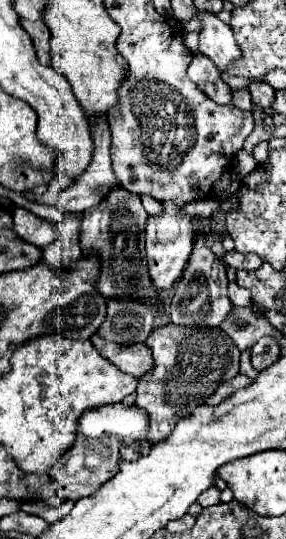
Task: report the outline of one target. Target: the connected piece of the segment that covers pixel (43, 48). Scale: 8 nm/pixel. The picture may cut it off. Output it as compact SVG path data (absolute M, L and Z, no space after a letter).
M20 20L20 24L22 24L22 28L30 34L40 64L46 64L46 66L48 66L48 64L52 62L52 56L50 56L50 32L48 32L48 26L46 26L42 20L36 20L36 22Z

